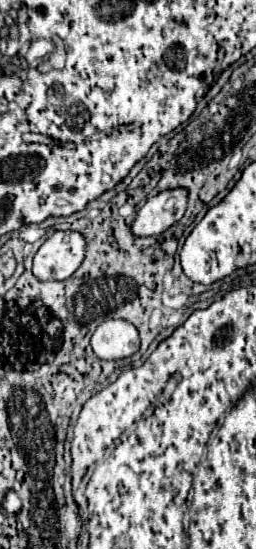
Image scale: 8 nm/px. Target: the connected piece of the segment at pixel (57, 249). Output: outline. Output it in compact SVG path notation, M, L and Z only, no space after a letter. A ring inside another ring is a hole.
M56 231L34 255L34 277L40 281L64 281L84 261L84 237L76 231Z

